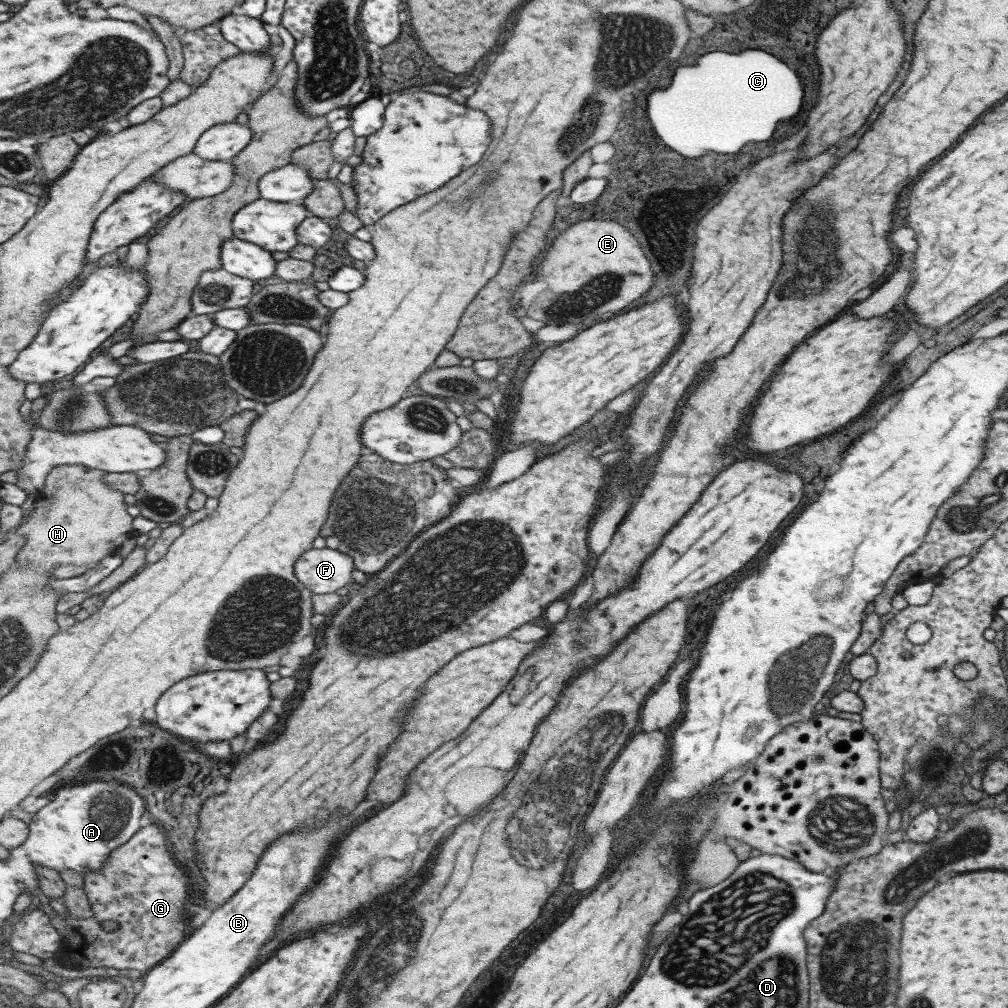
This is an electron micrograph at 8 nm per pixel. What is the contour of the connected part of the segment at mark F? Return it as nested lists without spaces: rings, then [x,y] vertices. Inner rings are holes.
[[[311,548],[294,565],[299,580],[313,594],[331,594],[349,586],[355,572],[355,560],[346,553],[332,549]]]

